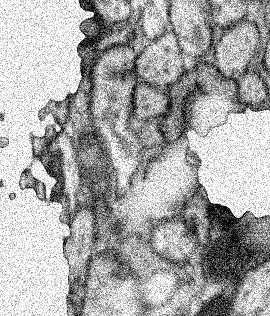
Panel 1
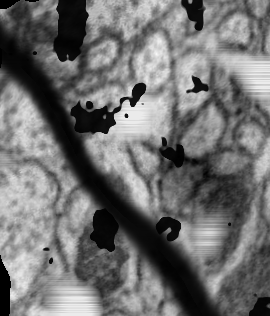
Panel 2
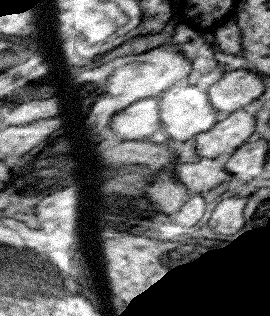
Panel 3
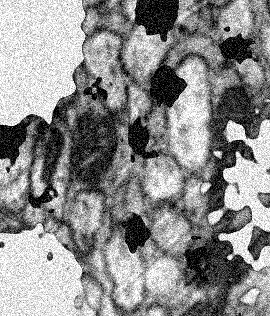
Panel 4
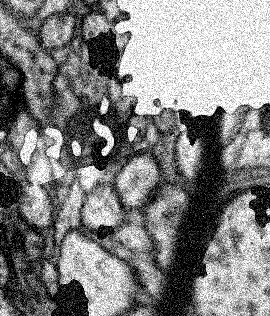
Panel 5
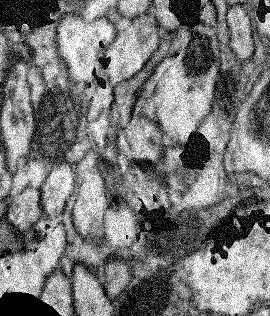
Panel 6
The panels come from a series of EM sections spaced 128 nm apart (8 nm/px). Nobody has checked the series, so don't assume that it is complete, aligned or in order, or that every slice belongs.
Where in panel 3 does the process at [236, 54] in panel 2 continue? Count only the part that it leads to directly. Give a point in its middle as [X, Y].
[247, 162]

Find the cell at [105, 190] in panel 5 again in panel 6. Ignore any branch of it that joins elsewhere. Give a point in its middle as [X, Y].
[24, 212]

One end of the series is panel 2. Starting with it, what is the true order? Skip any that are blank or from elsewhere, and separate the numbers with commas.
2, 3, 1, 4, 6, 5

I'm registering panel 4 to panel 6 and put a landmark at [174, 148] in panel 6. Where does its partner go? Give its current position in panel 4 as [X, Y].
[188, 167]

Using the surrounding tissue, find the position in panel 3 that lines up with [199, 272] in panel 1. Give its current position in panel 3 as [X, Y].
[61, 227]

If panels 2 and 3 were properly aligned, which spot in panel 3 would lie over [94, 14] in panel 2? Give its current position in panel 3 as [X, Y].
[264, 20]

